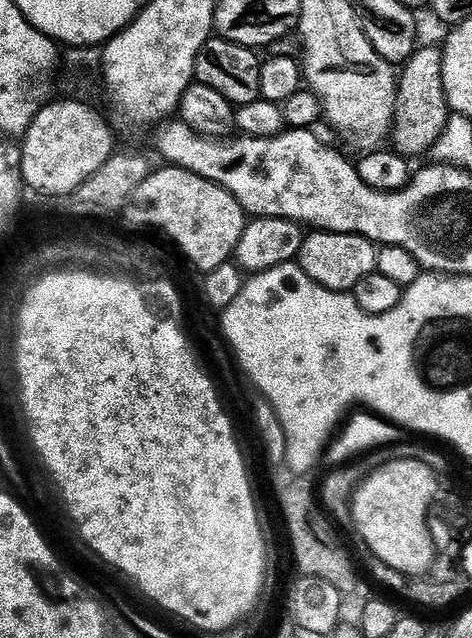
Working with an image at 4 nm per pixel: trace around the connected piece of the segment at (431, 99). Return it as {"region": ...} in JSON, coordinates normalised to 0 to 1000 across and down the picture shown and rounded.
{"region":[[[926,72],[883,75],[869,94],[858,96],[843,114],[839,168],[831,174],[828,232],[847,245],[879,249],[913,241],[945,199],[953,172],[941,141],[941,78]]]}

